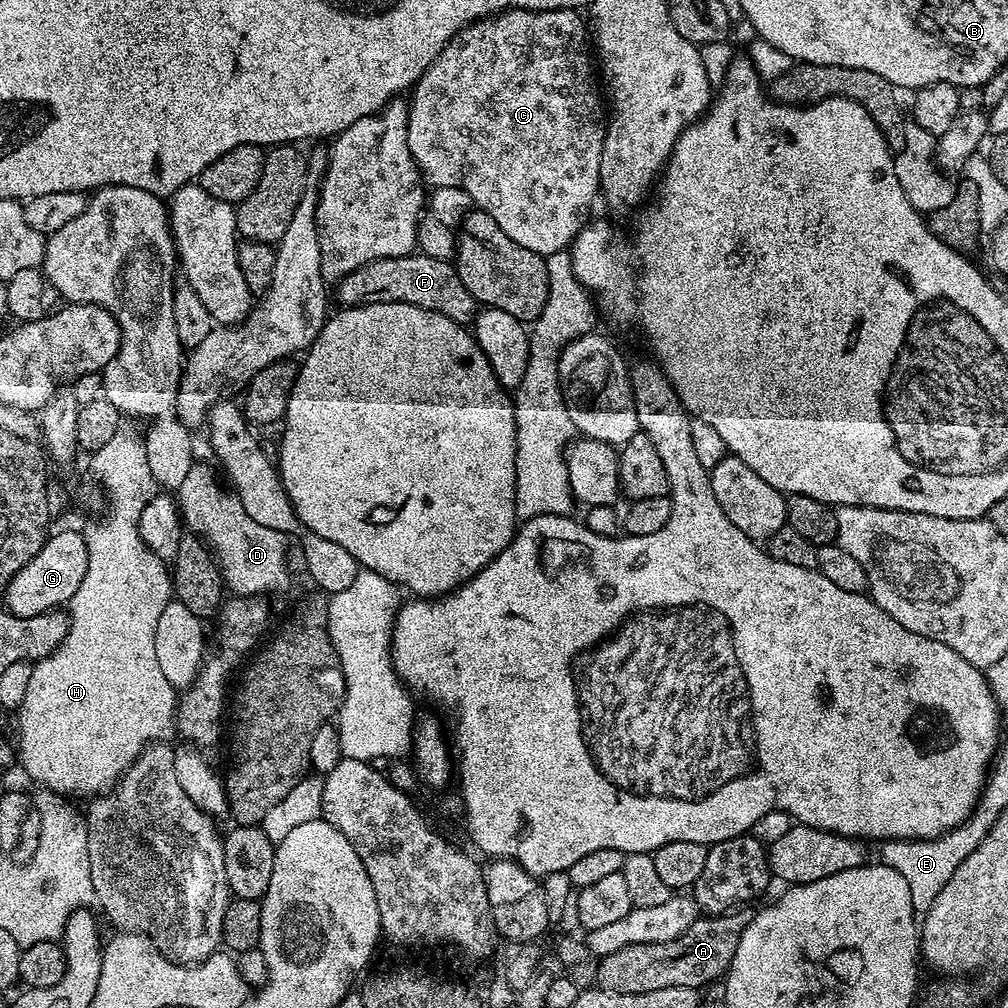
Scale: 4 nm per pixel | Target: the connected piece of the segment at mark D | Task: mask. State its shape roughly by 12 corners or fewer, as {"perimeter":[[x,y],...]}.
{"perimeter":[[206,463],[176,490],[229,593],[288,582],[288,538],[253,521]]}

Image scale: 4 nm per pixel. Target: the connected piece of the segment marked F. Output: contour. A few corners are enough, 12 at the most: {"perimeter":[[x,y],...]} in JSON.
{"perimeter":[[369,260],[335,285],[346,308],[402,302],[465,326],[478,301],[455,263]]}

